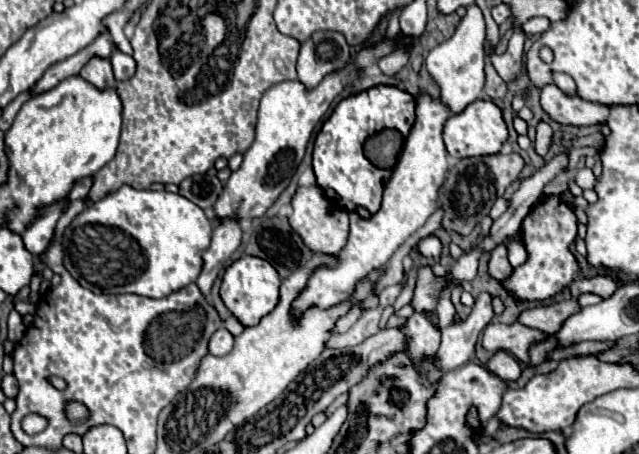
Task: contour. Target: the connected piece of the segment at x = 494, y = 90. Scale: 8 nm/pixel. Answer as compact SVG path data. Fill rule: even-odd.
M488 54L485 56L485 85L484 92L492 98L492 100L496 100L496 98L504 98L504 94L506 94L506 82L498 76L498 72L494 70L494 66L490 64L490 59Z

